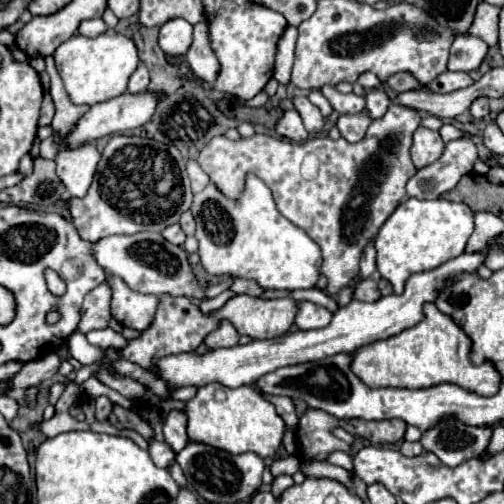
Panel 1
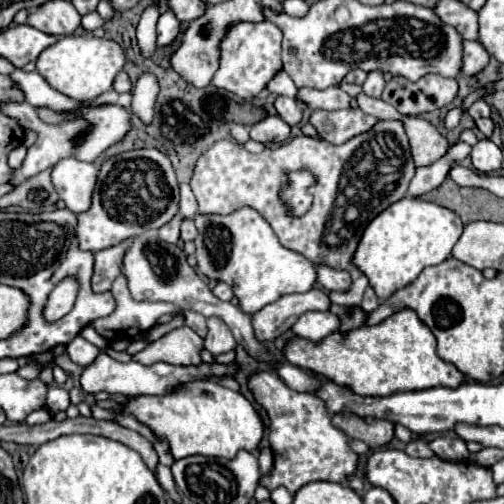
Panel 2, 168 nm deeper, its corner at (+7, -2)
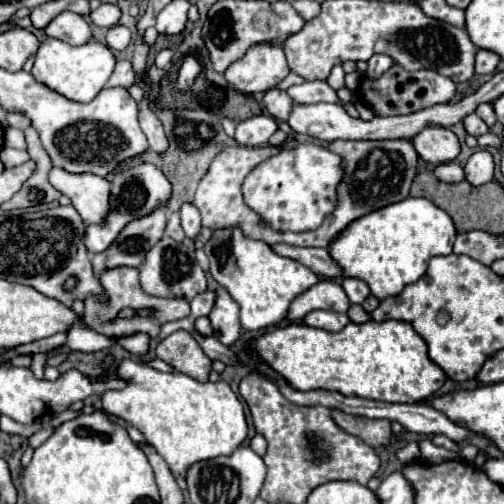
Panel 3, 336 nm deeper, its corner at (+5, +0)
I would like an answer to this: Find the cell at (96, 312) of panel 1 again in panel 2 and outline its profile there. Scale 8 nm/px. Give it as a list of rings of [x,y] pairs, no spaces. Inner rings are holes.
[[[133,239],[95,253],[95,271],[91,279],[91,287],[95,293],[105,293],[111,289],[113,279],[121,275],[121,257],[125,255],[125,249],[129,249],[131,243]]]

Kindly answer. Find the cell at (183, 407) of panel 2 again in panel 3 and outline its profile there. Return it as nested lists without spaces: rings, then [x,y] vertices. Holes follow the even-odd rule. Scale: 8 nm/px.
[[[123,359],[119,363],[119,375],[127,381],[127,387],[121,391],[105,391],[103,393],[103,411],[123,417],[127,423],[137,427],[143,433],[143,437],[167,461],[173,475],[185,475],[185,471],[191,463],[197,463],[203,459],[215,459],[219,455],[231,457],[231,453],[247,439],[249,427],[245,421],[243,403],[239,401],[239,397],[233,393],[233,389],[225,381],[201,383],[189,375],[161,373],[151,367],[133,363],[129,359]]]

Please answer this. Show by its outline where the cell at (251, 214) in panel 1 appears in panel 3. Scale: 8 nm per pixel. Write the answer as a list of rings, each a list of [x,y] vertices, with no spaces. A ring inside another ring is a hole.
[[[241,227],[213,229],[213,235],[203,245],[203,251],[209,257],[209,271],[213,279],[225,287],[233,301],[239,305],[241,327],[247,331],[257,331],[281,323],[287,317],[291,299],[319,281],[319,277],[309,267],[295,259],[277,255],[269,243],[247,237]]]

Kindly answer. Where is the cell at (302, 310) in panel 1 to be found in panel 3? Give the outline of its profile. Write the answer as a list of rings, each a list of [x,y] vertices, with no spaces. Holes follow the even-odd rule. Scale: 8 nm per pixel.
[[[311,311],[305,315],[303,323],[309,327],[339,331],[349,323],[349,317],[345,313],[337,313],[337,311]]]

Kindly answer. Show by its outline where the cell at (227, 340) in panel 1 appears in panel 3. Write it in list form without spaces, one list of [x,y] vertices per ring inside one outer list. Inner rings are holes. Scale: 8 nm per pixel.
[[[223,287],[217,289],[217,299],[209,313],[209,321],[211,321],[211,327],[217,331],[215,337],[223,345],[231,347],[239,339],[239,335],[241,335],[239,307]]]

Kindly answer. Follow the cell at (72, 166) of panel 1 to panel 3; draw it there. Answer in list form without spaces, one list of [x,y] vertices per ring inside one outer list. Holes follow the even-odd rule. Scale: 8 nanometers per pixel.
[[[53,167],[49,173],[51,185],[71,199],[85,223],[101,223],[107,215],[109,181],[95,173],[69,173]]]

